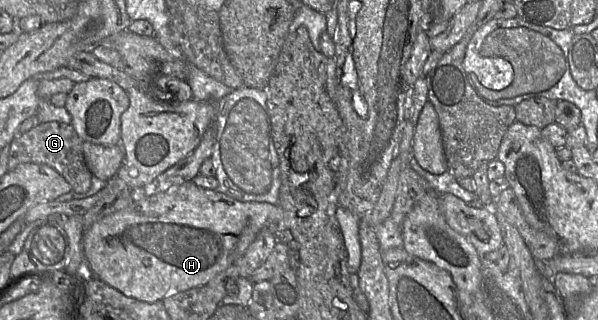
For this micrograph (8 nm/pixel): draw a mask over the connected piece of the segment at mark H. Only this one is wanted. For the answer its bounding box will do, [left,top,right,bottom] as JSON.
[84,182,283,303]

